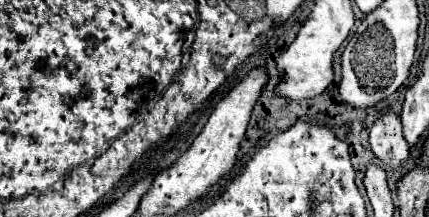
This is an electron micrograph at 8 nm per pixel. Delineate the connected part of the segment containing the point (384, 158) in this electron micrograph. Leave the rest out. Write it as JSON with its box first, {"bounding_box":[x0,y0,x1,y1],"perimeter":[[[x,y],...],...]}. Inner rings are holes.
{"bounding_box":[370,111,410,167],"perimeter":[[[394,111],[382,113],[370,127],[370,147],[380,163],[400,167],[408,161],[410,145],[402,135],[400,115]]]}

